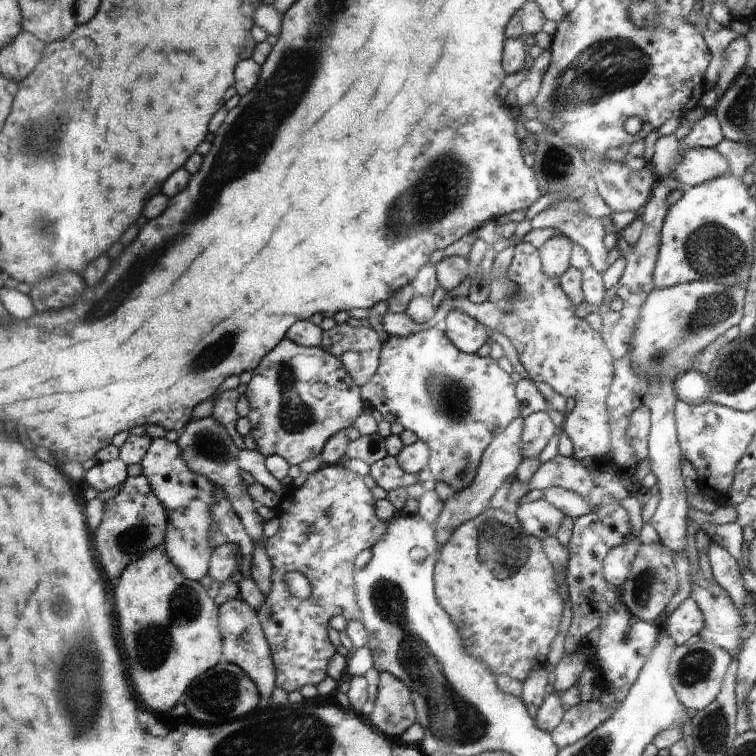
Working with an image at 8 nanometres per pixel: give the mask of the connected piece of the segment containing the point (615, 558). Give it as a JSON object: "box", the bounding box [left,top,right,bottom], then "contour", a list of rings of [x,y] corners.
{"box":[603,537,642,590],"contour":[[[636,537],[628,544],[624,543],[611,548],[603,558],[603,577],[612,589],[619,590],[625,583],[632,569],[632,561],[636,558],[636,552],[641,544],[642,542]]]}

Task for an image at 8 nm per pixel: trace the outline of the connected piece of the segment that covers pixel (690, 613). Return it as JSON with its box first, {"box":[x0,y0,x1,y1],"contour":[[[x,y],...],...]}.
{"box":[663,597,704,645],"contour":[[[688,597],[672,614],[666,616],[663,627],[672,636],[676,645],[683,645],[692,636],[699,634],[703,624],[704,616],[700,608],[692,597]]]}

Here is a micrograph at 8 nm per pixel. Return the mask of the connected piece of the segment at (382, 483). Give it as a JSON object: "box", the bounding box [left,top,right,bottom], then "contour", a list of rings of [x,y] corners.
{"box":[369,455,421,492],"contour":[[[387,455],[378,462],[369,465],[369,475],[374,479],[376,486],[390,492],[390,490],[396,490],[396,488],[410,488],[414,484],[421,484],[418,473],[407,473],[400,468],[396,457]]]}

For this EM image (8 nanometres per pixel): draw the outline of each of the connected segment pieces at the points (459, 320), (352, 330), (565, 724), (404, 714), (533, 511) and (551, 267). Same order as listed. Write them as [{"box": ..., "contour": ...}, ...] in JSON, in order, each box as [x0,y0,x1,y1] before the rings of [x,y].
[{"box":[445,311,493,354],"contour":[[[450,311],[445,320],[447,337],[465,353],[480,354],[484,346],[493,342],[492,330],[480,319],[463,312]]]},{"box":[320,323,382,386],"contour":[[[338,323],[322,332],[320,346],[338,357],[356,386],[362,386],[378,368],[382,343],[372,327]]]},{"box":[550,701,610,749],"contour":[[[582,701],[567,709],[563,721],[552,730],[550,736],[560,749],[572,746],[574,742],[598,728],[608,716],[610,710],[606,710],[600,702]]]},{"box":[369,672,416,736],"contour":[[[380,672],[374,709],[369,721],[388,736],[400,736],[408,726],[416,722],[414,702],[410,700],[411,689],[399,678],[388,672]]]},{"box":[514,499,566,541],"contour":[[[544,499],[522,502],[518,509],[514,510],[514,514],[520,520],[520,526],[526,536],[534,536],[542,541],[556,536],[560,522],[566,518],[564,512],[560,512]]]},{"box":[539,233,572,277],"contour":[[[563,233],[548,239],[539,252],[548,276],[561,277],[571,267],[572,242]]]}]

